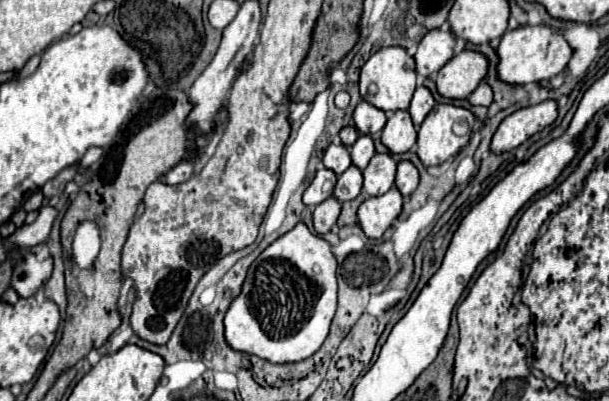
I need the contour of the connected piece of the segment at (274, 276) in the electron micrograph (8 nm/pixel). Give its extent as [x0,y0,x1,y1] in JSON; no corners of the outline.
[224,221,336,363]

